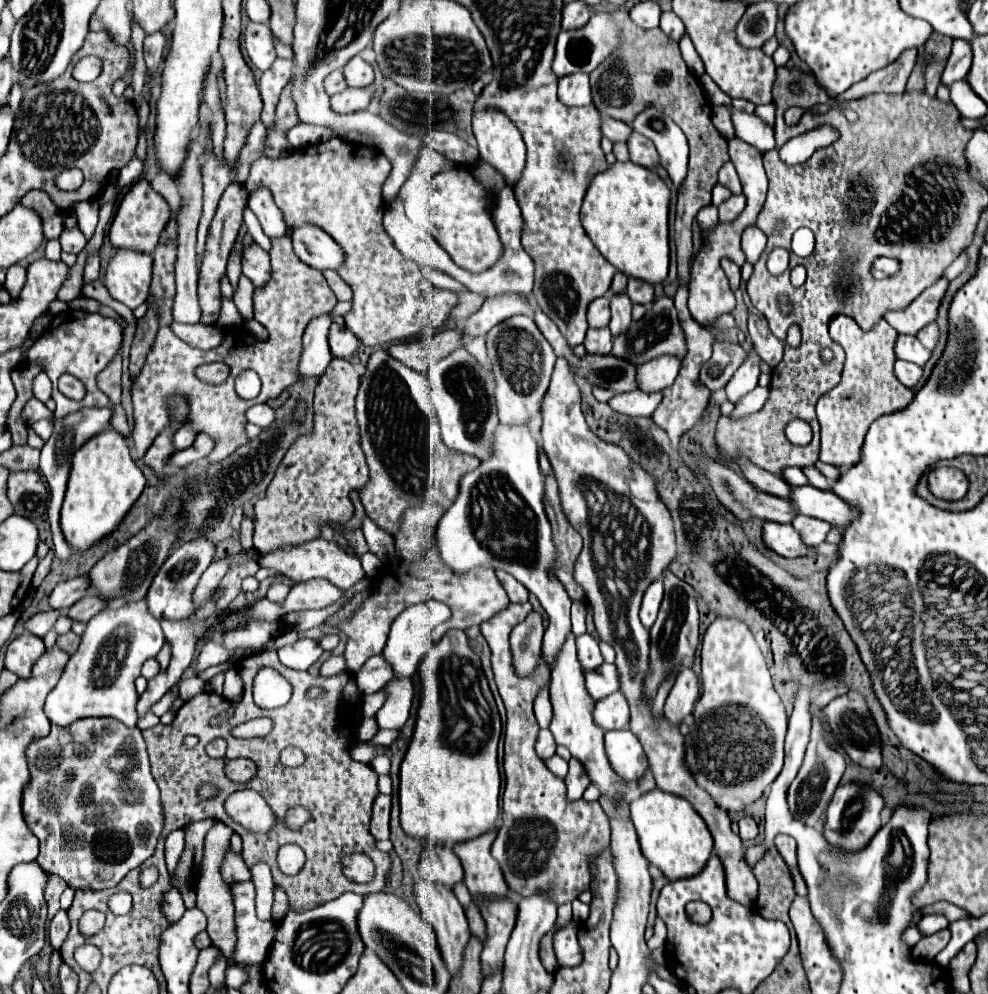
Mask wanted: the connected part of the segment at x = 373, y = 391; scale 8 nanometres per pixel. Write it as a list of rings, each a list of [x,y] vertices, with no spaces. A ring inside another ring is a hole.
[[[382,348],[374,350],[368,360],[366,374],[360,382],[360,392],[356,398],[356,418],[362,434],[362,452],[366,454],[366,462],[370,468],[370,478],[366,486],[358,490],[358,496],[366,514],[380,528],[396,534],[404,510],[418,506],[424,500],[434,500],[444,508],[450,508],[450,504],[454,502],[454,450],[442,444],[434,406],[428,398],[428,380],[424,374],[404,366]]]

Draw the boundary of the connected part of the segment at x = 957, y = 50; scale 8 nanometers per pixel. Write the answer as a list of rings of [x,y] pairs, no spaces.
[[[954,39],[952,42],[952,54],[950,54],[946,70],[942,74],[942,82],[946,86],[950,86],[952,82],[966,78],[966,72],[970,70],[970,64],[972,64],[970,42],[963,39]]]

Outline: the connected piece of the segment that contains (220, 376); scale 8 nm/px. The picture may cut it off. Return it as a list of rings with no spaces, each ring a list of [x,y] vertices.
[[[214,362],[214,364],[204,364],[198,368],[198,378],[204,380],[204,382],[210,382],[210,384],[222,384],[228,376],[228,366],[222,364],[222,362]]]

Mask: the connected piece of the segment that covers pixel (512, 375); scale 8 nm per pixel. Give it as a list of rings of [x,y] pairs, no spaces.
[[[510,316],[510,320],[502,320],[486,332],[486,352],[494,372],[494,400],[498,404],[500,422],[528,425],[532,430],[540,430],[542,398],[548,390],[556,362],[556,354],[548,340],[538,332],[538,326],[530,316]]]

